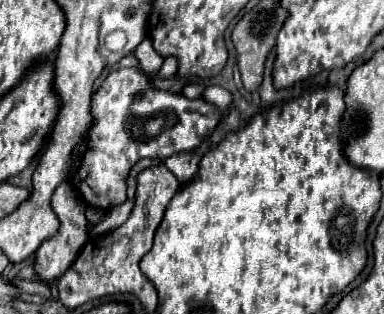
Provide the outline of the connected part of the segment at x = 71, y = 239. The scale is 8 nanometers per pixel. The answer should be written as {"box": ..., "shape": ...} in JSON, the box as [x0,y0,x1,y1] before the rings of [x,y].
{"box":[34,182,88,282],"shape":[[[62,182],[54,196],[52,196],[52,208],[56,212],[56,216],[60,218],[60,230],[56,236],[52,236],[50,240],[44,242],[44,246],[40,246],[40,252],[36,252],[36,262],[34,262],[34,270],[36,274],[42,278],[42,282],[48,282],[48,280],[54,280],[54,278],[60,278],[76,260],[78,252],[82,250],[82,246],[86,244],[88,240],[88,220],[84,216],[84,210],[86,210],[86,204],[82,202],[80,194],[76,192],[76,188],[72,188],[72,184],[66,184]]]}

